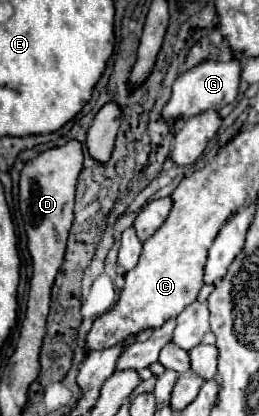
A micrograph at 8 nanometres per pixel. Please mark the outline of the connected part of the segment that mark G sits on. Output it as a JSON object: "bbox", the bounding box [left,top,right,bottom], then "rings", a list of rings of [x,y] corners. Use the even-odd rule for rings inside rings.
{"bbox":[161,58,241,124],"rings":[[[233,58],[229,62],[219,62],[219,60],[201,62],[175,80],[171,98],[161,110],[161,118],[165,122],[173,124],[177,120],[187,120],[191,116],[197,116],[207,110],[219,110],[237,98],[239,82],[241,82],[241,64],[237,58]]]}

